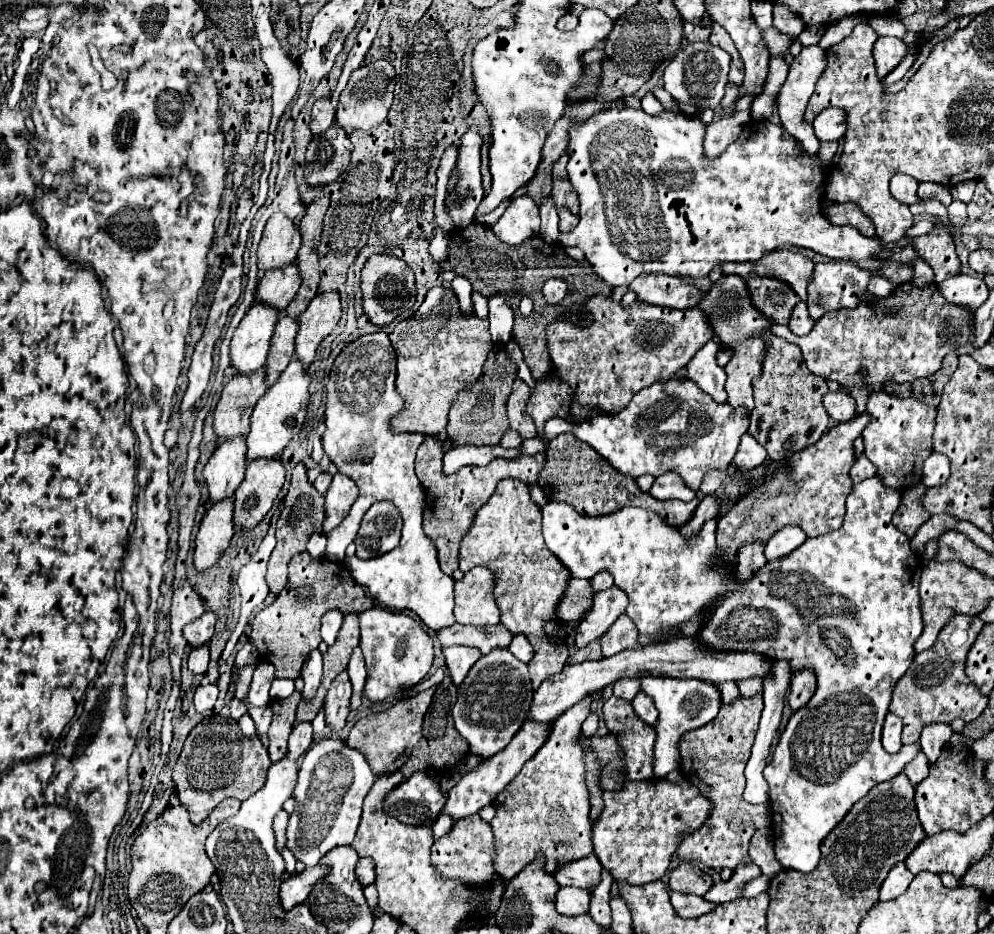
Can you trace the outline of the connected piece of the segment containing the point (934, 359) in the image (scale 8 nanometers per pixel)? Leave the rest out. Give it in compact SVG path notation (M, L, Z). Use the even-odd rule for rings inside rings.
M904 282L900 284L890 296L886 298L876 298L874 304L860 302L860 306L852 310L836 310L836 312L826 312L816 324L814 330L808 336L796 336L788 326L776 324L774 334L784 338L786 342L792 342L800 346L804 354L806 366L816 374L826 380L836 380L840 386L850 390L850 396L858 404L858 414L864 412L870 394L880 392L888 380L896 382L910 382L916 378L924 378L940 370L942 358L948 352L954 350L964 350L968 344L974 340L974 324L952 324L950 322L950 302L940 300L942 294L938 286L924 284L916 286L914 282Z

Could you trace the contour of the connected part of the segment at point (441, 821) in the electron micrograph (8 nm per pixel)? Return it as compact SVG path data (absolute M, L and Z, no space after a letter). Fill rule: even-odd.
M440 814L440 816L434 820L434 824L432 824L430 828L432 828L434 840L438 840L438 838L442 838L444 834L450 832L450 828L452 828L452 818L446 818L444 814Z

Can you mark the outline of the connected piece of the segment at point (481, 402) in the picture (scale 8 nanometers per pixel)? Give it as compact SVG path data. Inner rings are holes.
M488 356L486 366L478 382L466 392L462 392L450 414L448 414L448 426L446 436L452 442L452 446L498 446L502 434L508 430L508 418L506 418L506 398L510 394L510 386L516 380L516 368L510 364L508 356Z

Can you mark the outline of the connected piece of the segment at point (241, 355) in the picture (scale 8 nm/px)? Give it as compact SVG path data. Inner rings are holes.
M254 304L238 324L230 342L230 364L238 374L252 374L264 366L278 312Z

